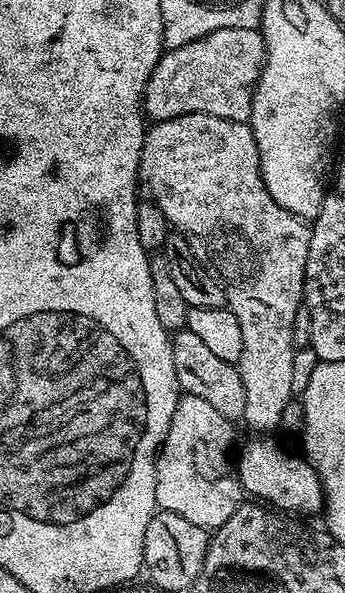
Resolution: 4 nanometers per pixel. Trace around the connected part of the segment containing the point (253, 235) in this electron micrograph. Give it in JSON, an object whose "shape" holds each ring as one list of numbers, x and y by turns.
{"shape":[[189,112,183,116,174,116,171,118,171,120,157,121,153,127,147,131,144,142,142,143,142,157,138,163,138,179,140,181,141,187,144,189,145,195,149,197,149,199,153,200,156,206,160,206,160,210,164,210,164,218,170,224,171,229,173,229,175,233,182,235,183,238,188,241,188,243,192,246,192,254,196,254,198,261,201,262,206,267,206,269,208,269,208,271,213,274,215,280,217,280,218,284,224,290,224,294,226,295,226,303,230,309,230,312,232,314,236,314,236,322,240,322,240,335,244,338,244,351,241,352,240,358,238,359,238,363,236,365,238,373,240,374,240,382,244,382,244,414,242,415,241,423,243,425,247,424,247,426,250,427,252,431,254,431,254,434,273,433,270,431,272,431,273,428,281,422,282,415,285,414,286,407,288,407,290,404,290,399,292,399,292,397,295,395,294,391,292,390,292,362,294,361,294,353,296,351,296,343,294,344,294,323,297,322,298,312,300,316,300,309,304,304,304,293,302,291,302,287,306,281,306,263,308,262,308,246,310,245,311,225,307,223,303,217,294,216,292,213,284,210,284,208,277,204,277,202,272,198,272,194,268,194,268,190,264,186,262,171,260,170,260,154,256,150,256,138,252,134,249,123,241,124,240,122,232,122,231,120,225,120,224,118,216,118,207,112]]}

